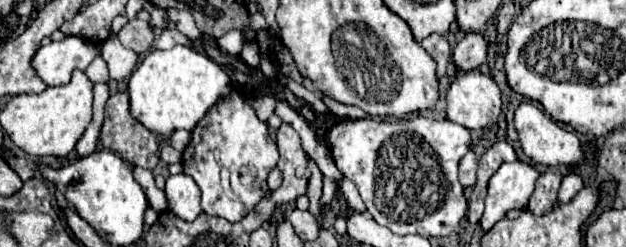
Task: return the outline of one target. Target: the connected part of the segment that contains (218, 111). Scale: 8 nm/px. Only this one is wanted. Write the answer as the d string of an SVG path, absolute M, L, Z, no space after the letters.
M232 93L230 99L216 103L192 131L192 141L184 151L184 173L190 175L202 191L202 209L208 215L224 217L232 223L268 193L266 177L276 167L278 149L270 139L268 125L262 123L246 101Z

